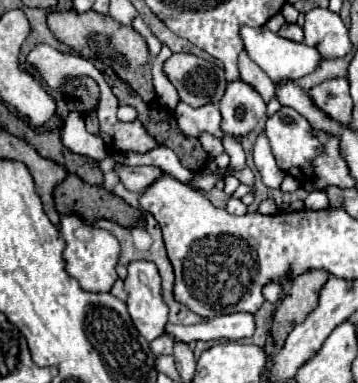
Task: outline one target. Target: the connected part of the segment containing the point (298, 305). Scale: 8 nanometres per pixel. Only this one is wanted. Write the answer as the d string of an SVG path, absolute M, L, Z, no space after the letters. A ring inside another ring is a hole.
M315 270L315 272L303 272L303 276L297 276L291 282L289 292L277 304L273 324L271 324L271 332L277 348L285 344L293 326L303 322L307 314L317 306L319 290L327 282L327 276L329 274L323 270Z

